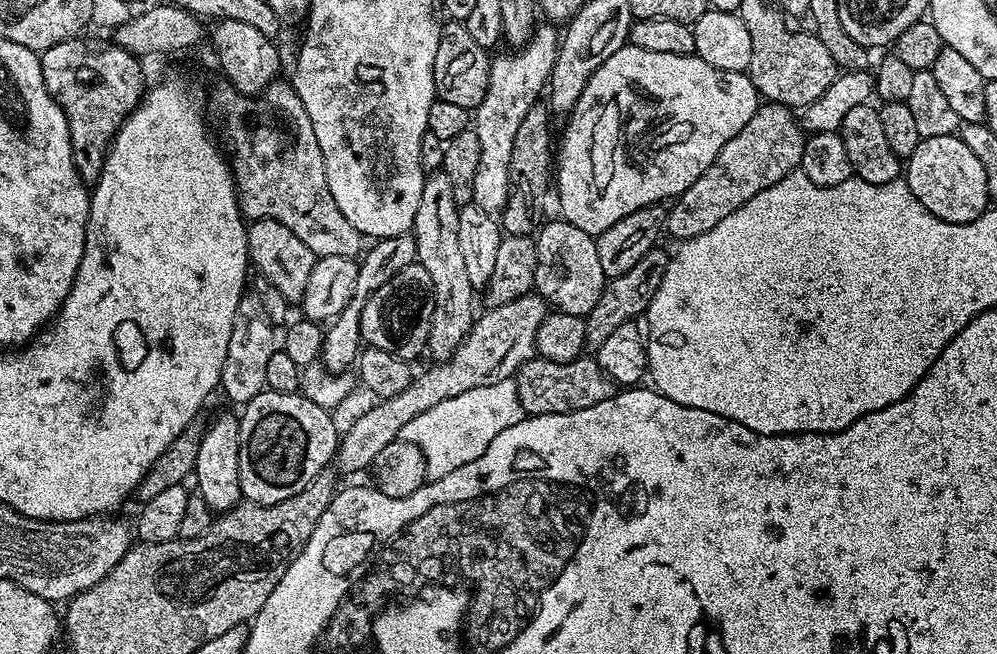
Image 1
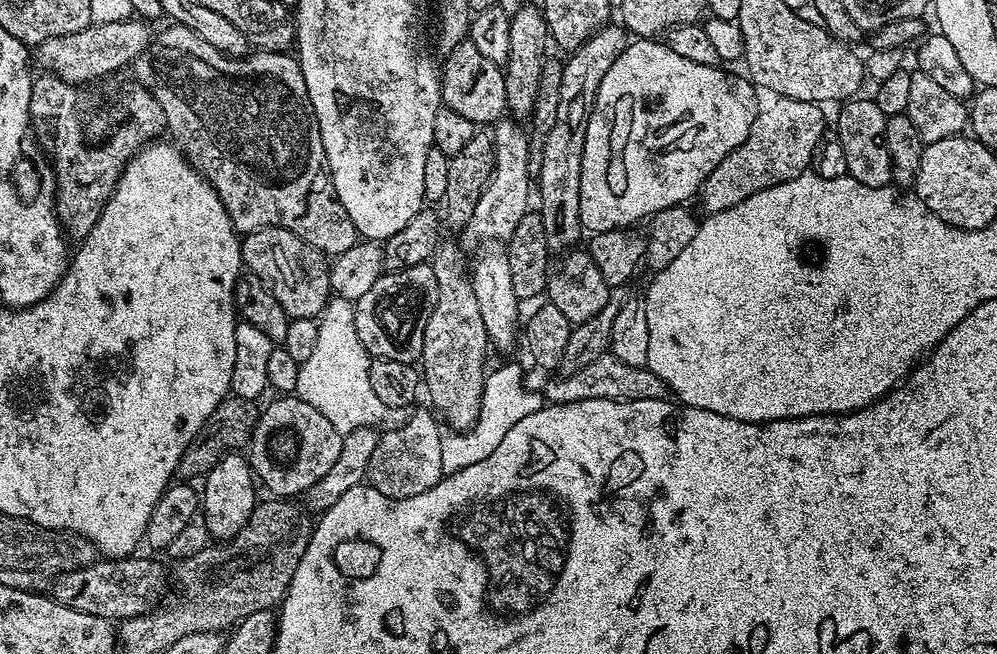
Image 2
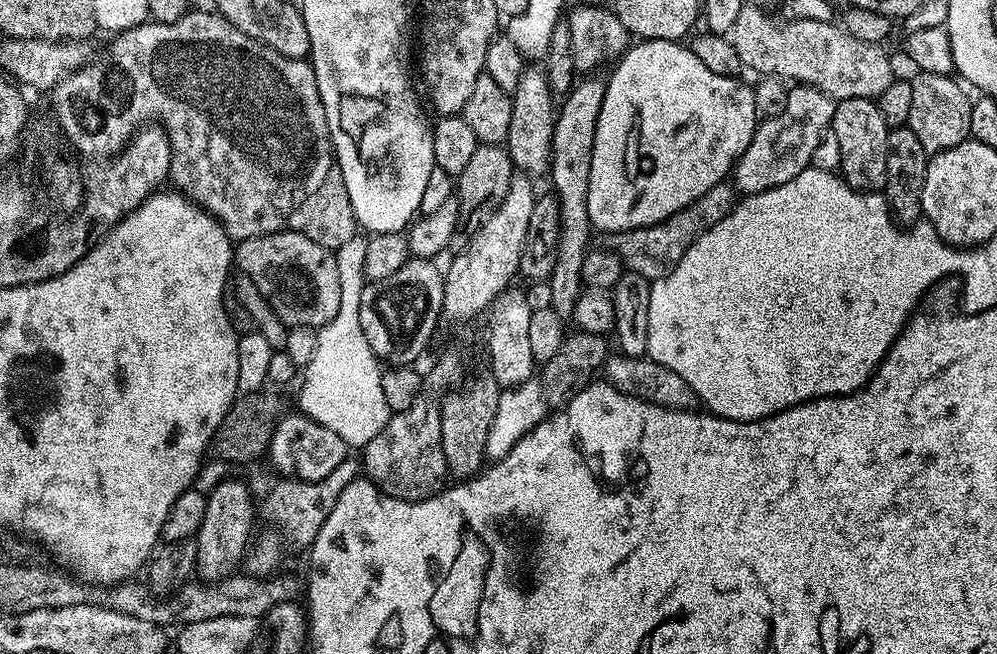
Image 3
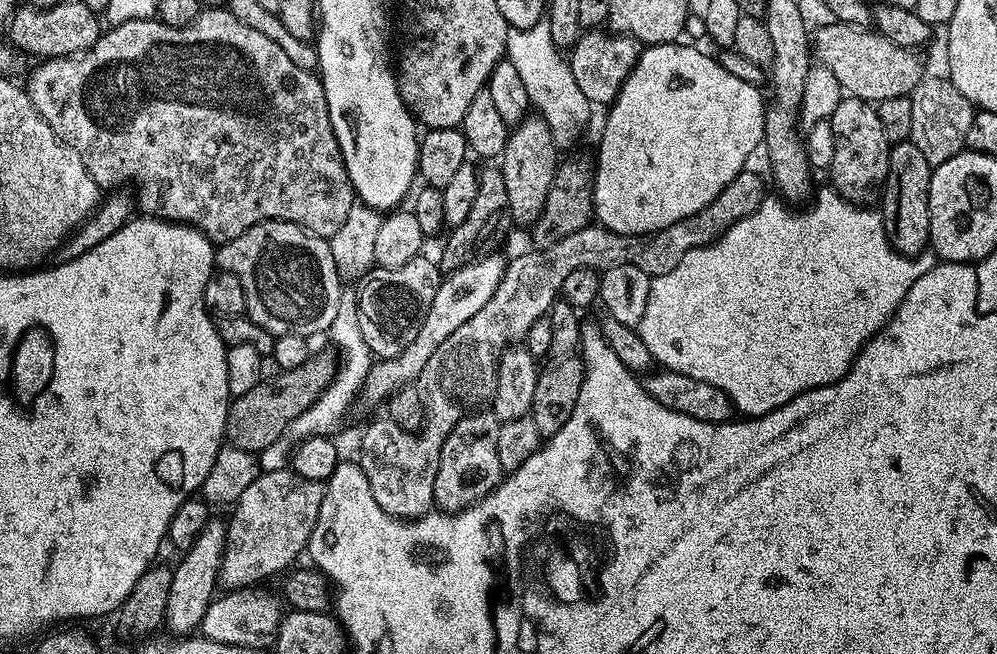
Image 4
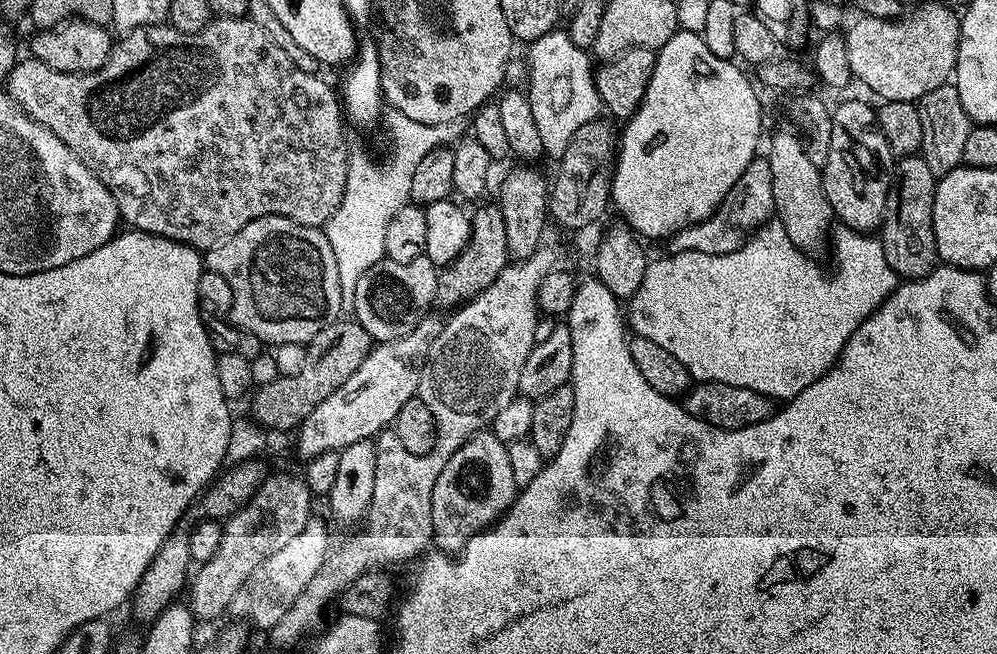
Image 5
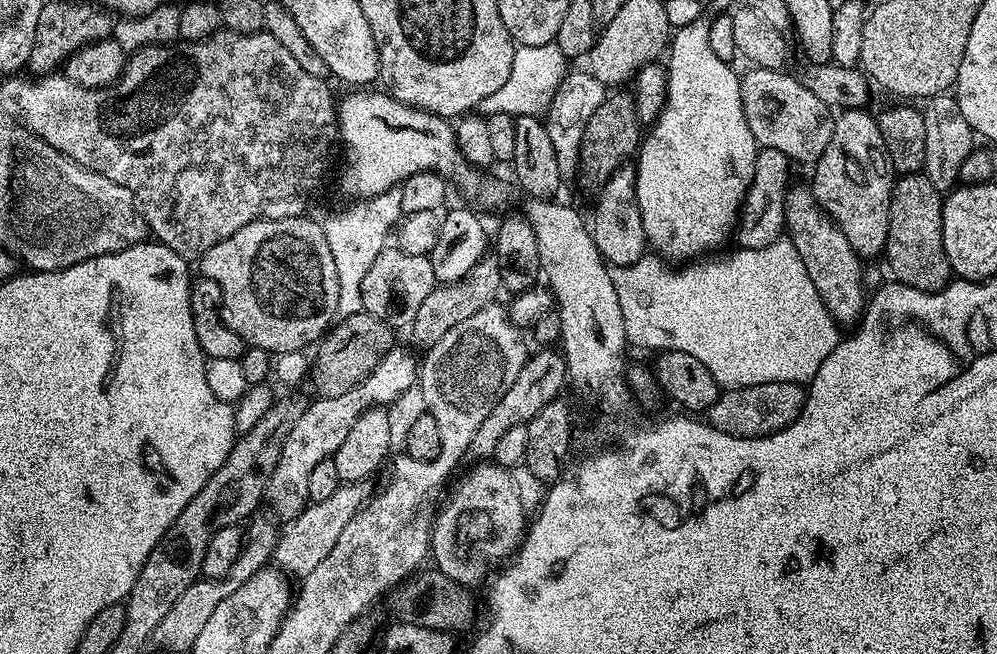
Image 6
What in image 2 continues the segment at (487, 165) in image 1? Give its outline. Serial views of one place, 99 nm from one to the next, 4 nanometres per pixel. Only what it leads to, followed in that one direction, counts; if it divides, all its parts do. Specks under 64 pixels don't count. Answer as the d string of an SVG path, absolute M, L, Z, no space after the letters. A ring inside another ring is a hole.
M503 118L494 125L494 166L478 206L474 206L474 218L462 229L463 243L479 245L481 242L507 242L514 234L514 226L530 211L530 172L528 176L528 156L530 157L530 136L512 118Z

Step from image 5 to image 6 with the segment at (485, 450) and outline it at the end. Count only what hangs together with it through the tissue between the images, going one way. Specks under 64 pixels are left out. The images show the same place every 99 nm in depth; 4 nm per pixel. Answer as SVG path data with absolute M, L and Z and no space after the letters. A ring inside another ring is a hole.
M476 462L469 472L461 474L460 481L449 490L436 521L431 521L430 560L436 570L455 583L473 586L472 584L478 583L484 575L489 575L488 564L494 563L495 560L507 561L515 553L525 531L526 513L518 499L518 490L514 490L511 471L495 462Z

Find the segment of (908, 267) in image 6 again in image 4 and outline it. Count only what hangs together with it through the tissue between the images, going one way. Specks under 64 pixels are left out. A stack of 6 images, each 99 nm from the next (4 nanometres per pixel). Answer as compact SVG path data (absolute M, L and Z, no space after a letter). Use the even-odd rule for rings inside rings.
M911 139L895 141L888 149L888 184L890 187L883 197L883 200L885 199L884 208L882 207L884 229L890 246L895 252L900 252L904 256L919 256L921 252L929 247L930 202L928 201L928 195L930 194L932 169L933 165L926 162L922 150L918 150L918 146L914 146Z

